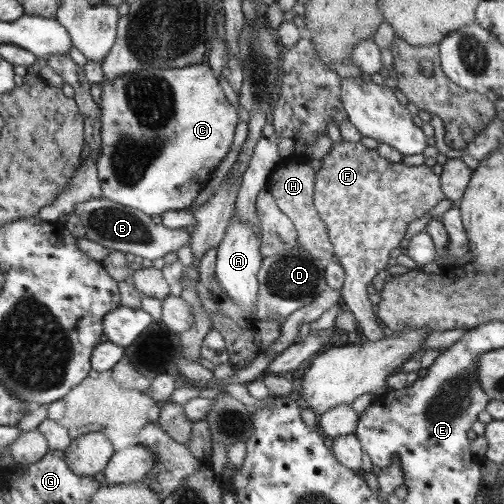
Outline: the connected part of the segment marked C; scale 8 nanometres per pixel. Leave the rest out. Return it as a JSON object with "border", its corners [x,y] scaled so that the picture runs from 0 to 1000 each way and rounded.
{"border":[[[375,129],[365,135],[274,139],[242,147],[226,159],[202,159],[198,190],[200,302],[188,317],[192,349],[206,393],[266,411],[302,429],[329,417],[379,415],[381,397],[413,365],[437,317],[456,298],[472,226],[448,198],[433,155],[413,131]]]}

